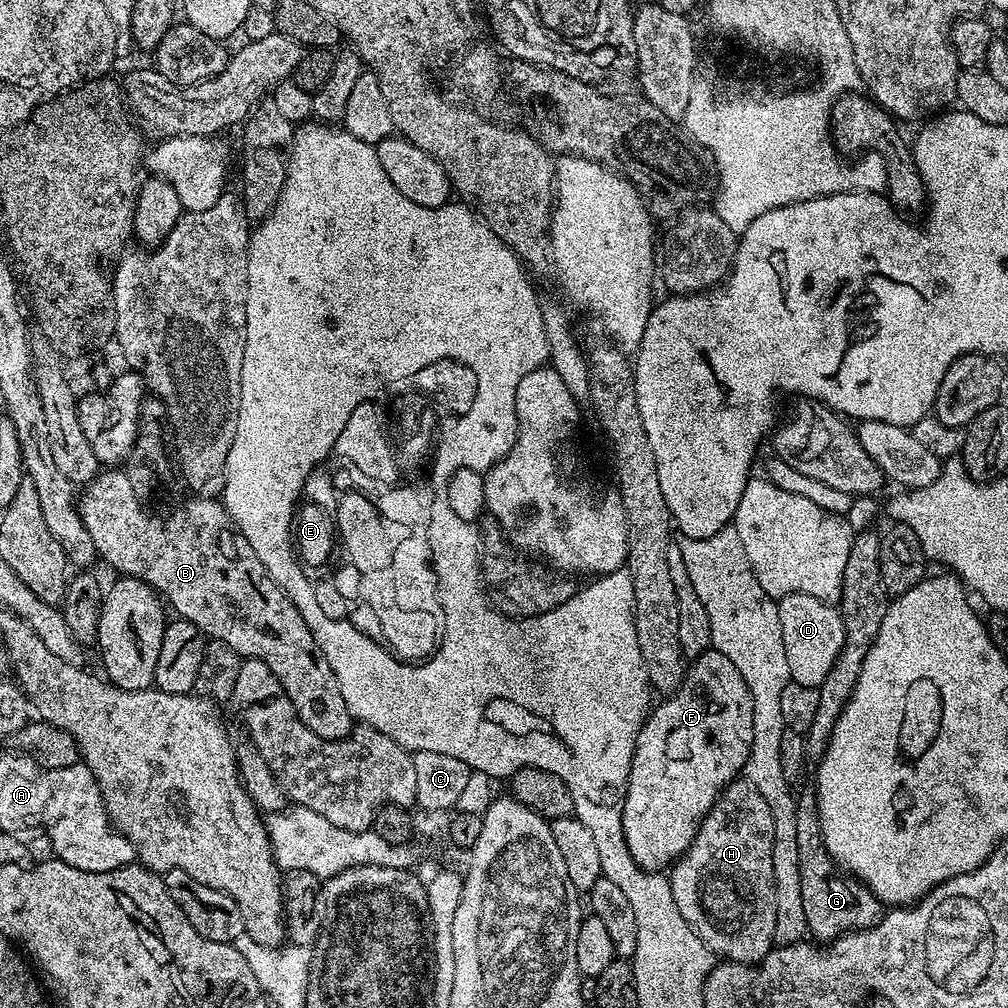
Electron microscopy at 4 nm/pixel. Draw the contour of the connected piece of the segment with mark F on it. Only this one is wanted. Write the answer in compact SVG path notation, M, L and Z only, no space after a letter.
M709 650L695 657L687 665L680 687L665 700L668 701L657 708L655 705L644 719L620 808L624 841L634 862L645 872L660 872L680 859L725 785L743 773L754 742L754 702L742 674L726 654Z

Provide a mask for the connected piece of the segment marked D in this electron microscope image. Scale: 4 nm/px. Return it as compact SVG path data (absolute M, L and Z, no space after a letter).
M803 593L786 595L777 604L791 681L798 685L819 687L833 668L838 651L845 642L845 630L839 609Z

